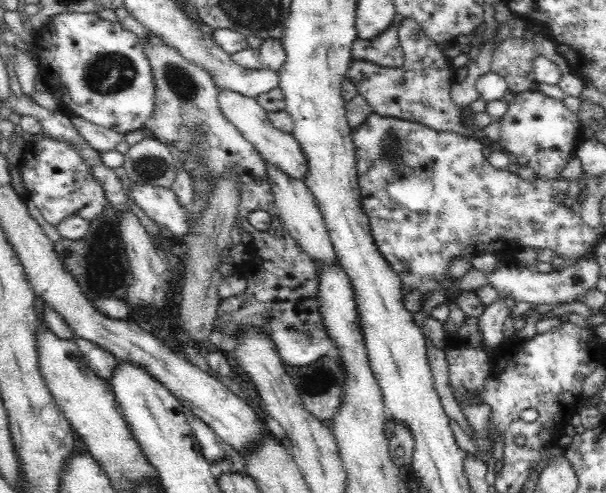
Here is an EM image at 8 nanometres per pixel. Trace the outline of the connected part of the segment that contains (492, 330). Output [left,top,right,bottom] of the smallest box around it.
[478,298,510,348]

